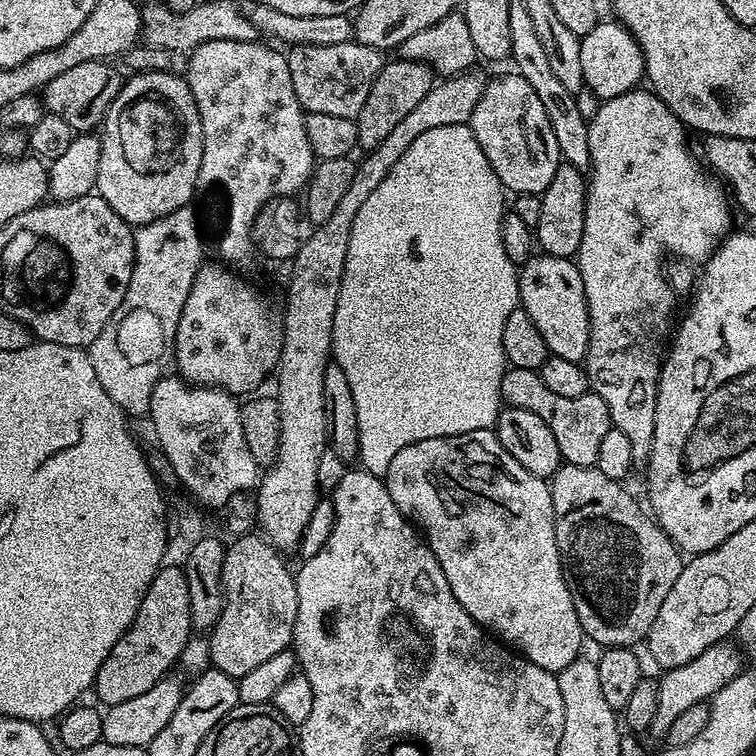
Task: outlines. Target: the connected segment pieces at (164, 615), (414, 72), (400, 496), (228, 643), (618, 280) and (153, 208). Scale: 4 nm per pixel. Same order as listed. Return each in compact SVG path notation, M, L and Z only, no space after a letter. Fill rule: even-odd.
M168 567L158 569L142 598L142 606L138 606L134 622L124 631L122 638L114 642L114 650L106 654L106 662L102 662L98 670L94 693L101 705L111 706L138 698L138 694L146 694L150 686L163 680L177 667L186 642L194 635L186 574L183 567Z
M403 58L389 59L384 69L374 78L374 86L370 86L370 95L366 98L362 110L355 118L356 143L361 149L371 150L377 148L390 133L394 126L426 98L426 94L433 86L434 73L426 64L420 64L416 60L405 60Z
M493 429L486 430L470 430L466 434L458 434L457 436L443 436L442 438L426 438L422 442L414 442L414 446L405 446L403 450L398 450L398 454L394 454L394 458L390 462L390 470L386 470L386 474L382 477L384 485L388 488L390 498L394 498L394 506L398 506L400 513L406 517L418 529L423 541L427 544L430 551L434 554L434 558L438 558L438 566L442 566L442 574L446 574L446 582L450 582L450 590L454 590L454 598L458 598L458 602L462 605L462 610L466 610L466 614L470 614L470 618L474 618L474 622L480 625L485 632L491 634L495 639L503 642L507 647L517 651L520 655L525 656L530 662L534 662L534 666L542 666L542 670L550 670L551 672L560 673L566 670L566 666L570 666L570 662L574 662L581 655L580 647L586 644L586 637L582 626L578 622L578 610L574 610L574 598L570 598L570 590L566 586L566 578L564 571L560 565L560 555L558 554L558 542L554 534L554 502L552 501L552 489L549 481L542 476L530 474L530 470L526 470L526 466L519 464L513 456L508 453L502 446L502 442L497 438Z
M237 535L224 549L222 562L222 586L224 605L218 622L212 628L208 641L212 655L212 667L222 670L222 674L239 678L250 674L262 662L274 658L274 654L289 651L294 634L294 622L298 614L298 590L293 569L288 569L285 557L263 535Z
M637 86L626 94L618 94L618 98L603 101L598 114L588 121L592 166L587 177L586 226L582 226L580 250L574 257L580 268L588 303L588 382L591 391L606 402L613 428L626 434L631 447L632 466L636 470L647 469L654 446L660 365L674 332L672 311L676 308L676 300L664 277L664 255L669 252L684 260L703 262L734 228L734 208L729 193L725 185L706 170L697 153L695 156L688 149L686 126L655 92L643 92L642 89Z
M137 72L129 75L123 81L120 92L114 98L112 105L109 106L108 112L103 116L103 130L104 133L98 136L100 157L98 158L98 178L96 179L95 191L112 207L114 214L118 214L130 226L139 226L154 222L179 208L187 208L193 203L192 195L195 197L198 192L196 183L198 182L198 170L202 166L204 135L202 134L202 122L198 114L198 106L194 102L194 94L190 94L190 86L183 75L156 72Z

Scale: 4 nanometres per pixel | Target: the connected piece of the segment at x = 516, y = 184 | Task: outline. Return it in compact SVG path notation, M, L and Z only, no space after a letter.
M515 74L491 77L478 106L474 106L470 127L482 154L486 154L486 162L509 193L539 194L550 186L550 178L562 162L560 151L558 142L554 142L554 130L550 130L550 118L546 118L546 110L542 110L542 102L526 78Z

